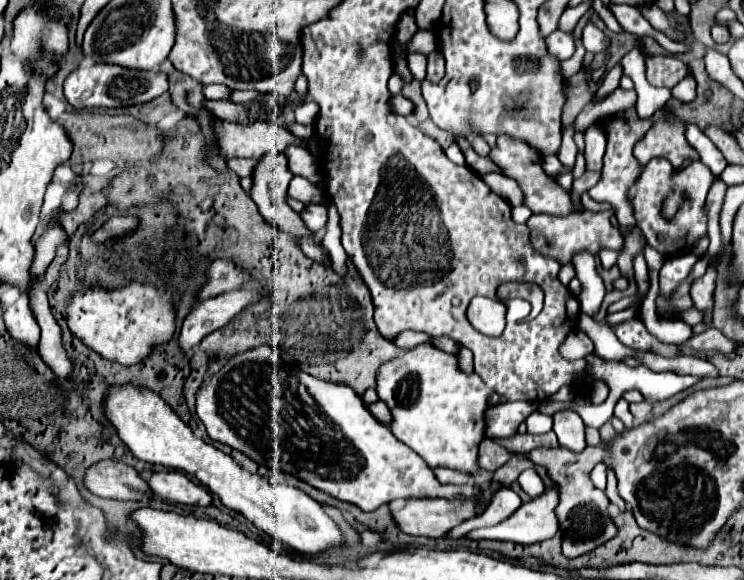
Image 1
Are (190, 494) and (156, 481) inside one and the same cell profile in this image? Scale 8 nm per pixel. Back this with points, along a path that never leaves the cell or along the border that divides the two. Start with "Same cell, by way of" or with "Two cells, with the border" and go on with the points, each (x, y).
Same cell, by way of (192, 499)

